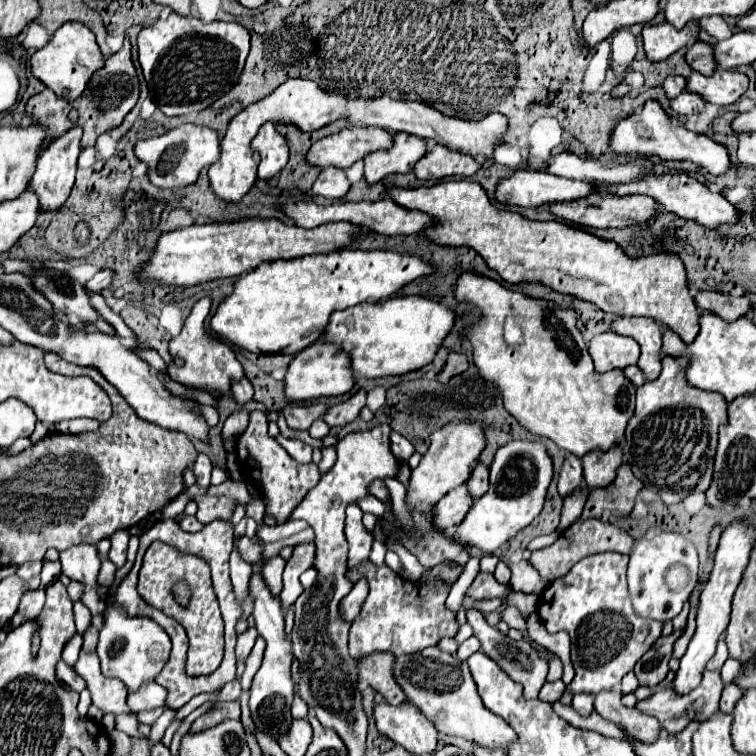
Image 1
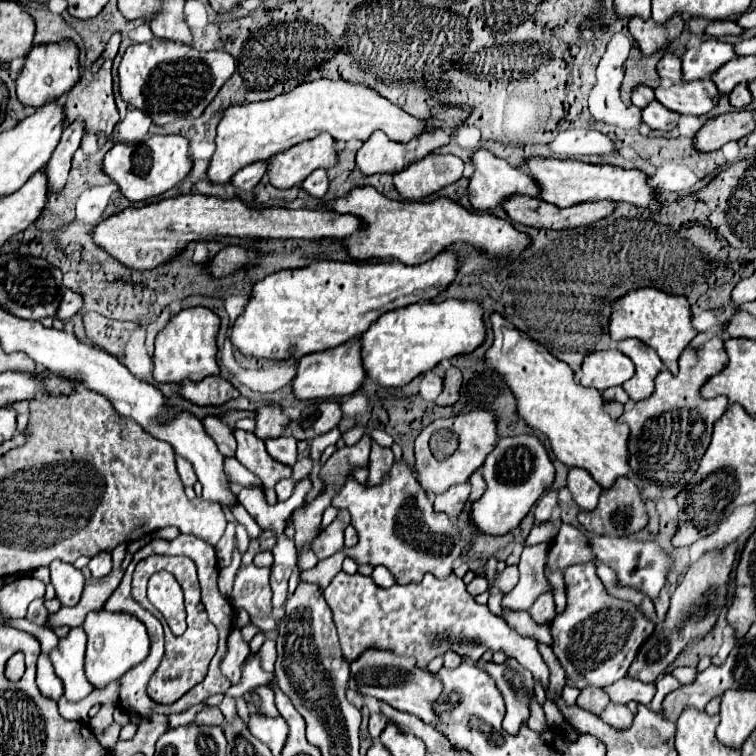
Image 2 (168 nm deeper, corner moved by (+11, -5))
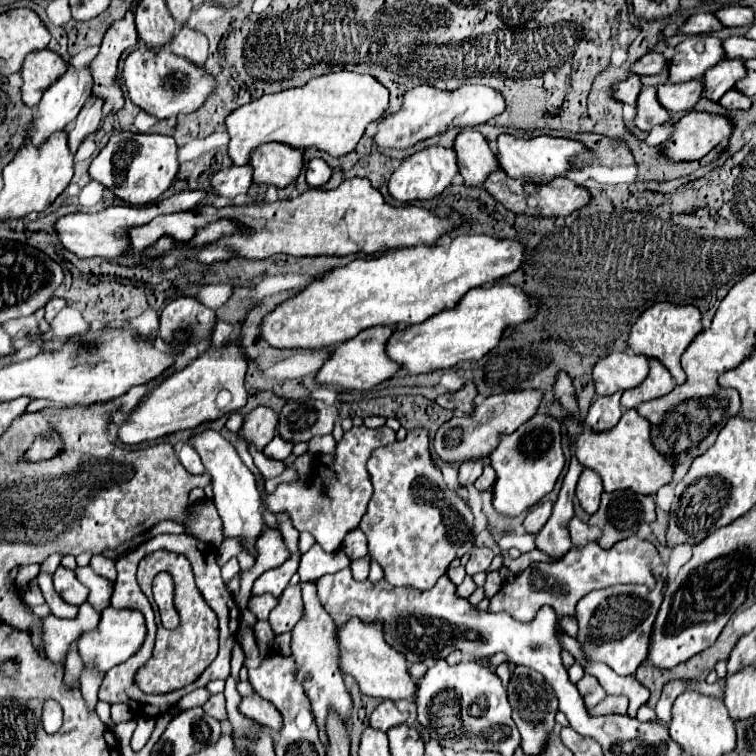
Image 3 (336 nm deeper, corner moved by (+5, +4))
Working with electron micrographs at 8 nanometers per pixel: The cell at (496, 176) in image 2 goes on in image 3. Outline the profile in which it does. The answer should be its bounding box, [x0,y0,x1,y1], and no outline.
[453,129,499,187]

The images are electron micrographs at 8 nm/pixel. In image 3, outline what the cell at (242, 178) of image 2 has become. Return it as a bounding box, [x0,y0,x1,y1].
[211,167,251,199]

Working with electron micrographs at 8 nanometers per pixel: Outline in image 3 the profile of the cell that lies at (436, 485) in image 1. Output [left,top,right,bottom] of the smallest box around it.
[435,389,543,461]

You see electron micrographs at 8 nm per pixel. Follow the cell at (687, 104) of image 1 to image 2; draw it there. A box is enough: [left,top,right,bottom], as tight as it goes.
[641,100,681,130]

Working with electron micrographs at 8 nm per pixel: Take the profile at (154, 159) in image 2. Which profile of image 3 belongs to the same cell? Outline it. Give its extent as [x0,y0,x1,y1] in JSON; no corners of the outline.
[89,133,177,205]

